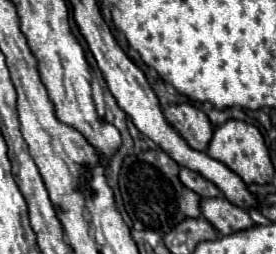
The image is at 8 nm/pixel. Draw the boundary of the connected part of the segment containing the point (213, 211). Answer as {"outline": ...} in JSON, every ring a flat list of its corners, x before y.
{"outline":[[225,197,203,199,201,213,221,235,231,235,231,233,237,233,241,229,249,229,255,225,247,209,229,203]]}

